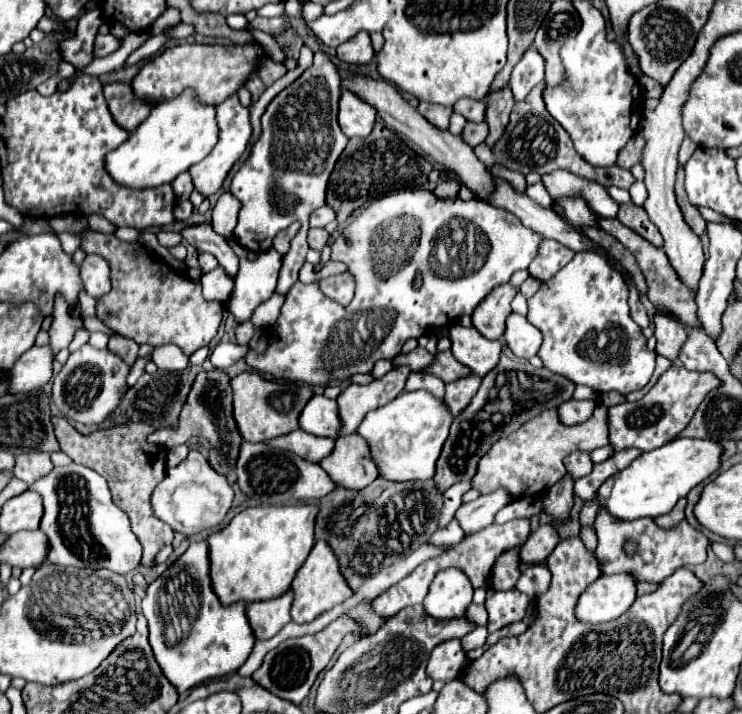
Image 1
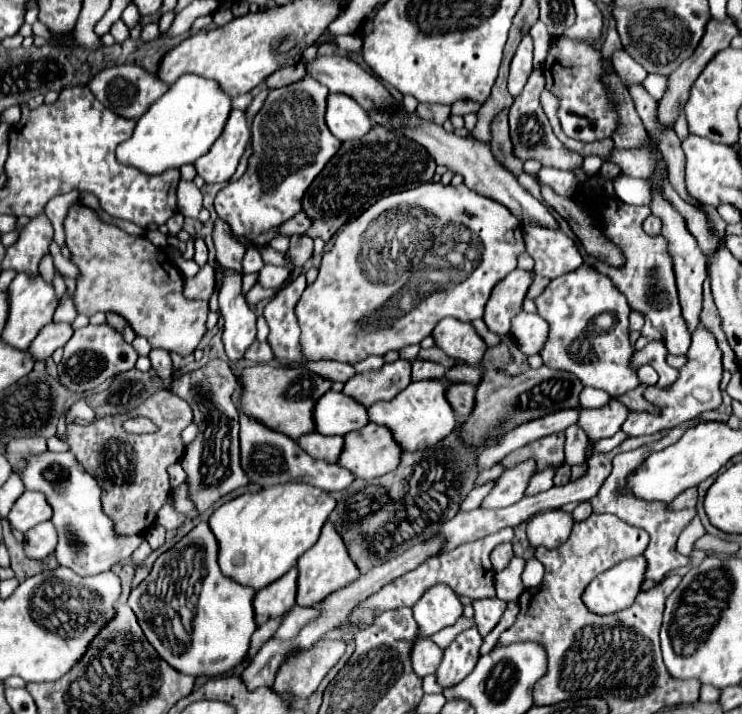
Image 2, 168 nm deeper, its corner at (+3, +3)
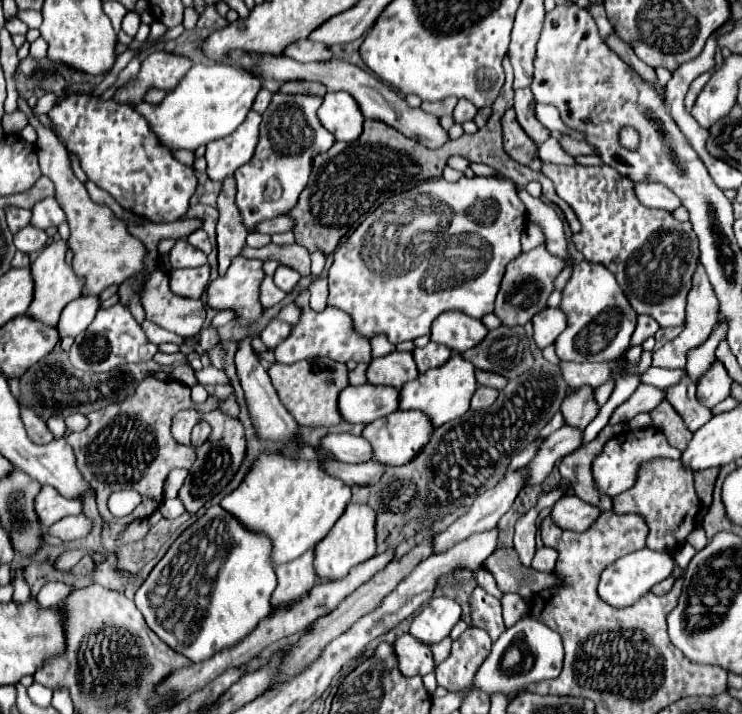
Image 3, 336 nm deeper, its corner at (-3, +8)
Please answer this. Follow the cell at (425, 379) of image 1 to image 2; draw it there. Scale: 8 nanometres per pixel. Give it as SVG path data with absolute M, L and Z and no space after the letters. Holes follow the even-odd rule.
M415 360L413 362L413 380L429 380L429 378L441 378L445 374L445 368L439 362L431 360Z

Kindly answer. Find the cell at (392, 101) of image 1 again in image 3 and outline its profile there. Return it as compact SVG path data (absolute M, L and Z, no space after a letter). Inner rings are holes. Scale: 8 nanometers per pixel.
M309 39L289 45L285 53L287 53L287 57L291 57L299 63L323 63L323 61L333 59L333 53L327 45L315 43L315 41L309 41Z

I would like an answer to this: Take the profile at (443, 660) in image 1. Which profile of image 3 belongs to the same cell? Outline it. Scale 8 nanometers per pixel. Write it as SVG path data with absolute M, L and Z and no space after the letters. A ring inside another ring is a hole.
M409 633L397 637L395 653L399 659L399 669L403 675L427 675L435 669L435 661L431 657L431 645L423 645L423 641L415 641Z

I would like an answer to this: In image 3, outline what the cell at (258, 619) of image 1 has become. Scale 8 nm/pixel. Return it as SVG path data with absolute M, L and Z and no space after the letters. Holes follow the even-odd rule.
M313 551L303 553L303 557L287 565L275 567L275 573L279 583L271 595L271 607L275 609L279 605L299 601L317 583L317 575L313 569Z

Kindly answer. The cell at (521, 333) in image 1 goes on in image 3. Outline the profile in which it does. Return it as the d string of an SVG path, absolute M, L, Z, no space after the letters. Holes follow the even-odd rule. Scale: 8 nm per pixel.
M551 307L539 311L531 319L531 323L533 323L533 341L539 349L551 345L557 339L557 335L567 327L565 315L559 309L551 309Z

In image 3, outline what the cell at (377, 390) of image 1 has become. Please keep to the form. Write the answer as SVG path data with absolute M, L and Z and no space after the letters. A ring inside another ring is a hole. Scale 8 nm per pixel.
M393 351L385 357L373 359L365 371L367 381L373 385L391 385L401 389L403 383L417 377L417 367L411 353Z

